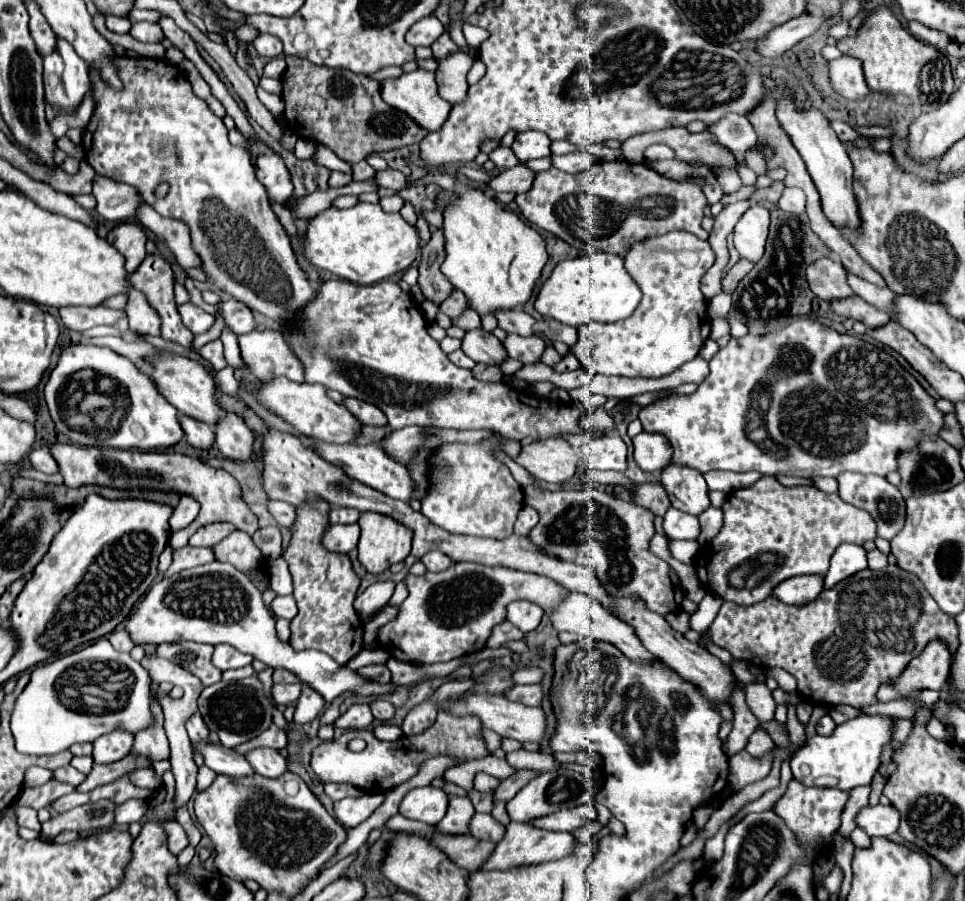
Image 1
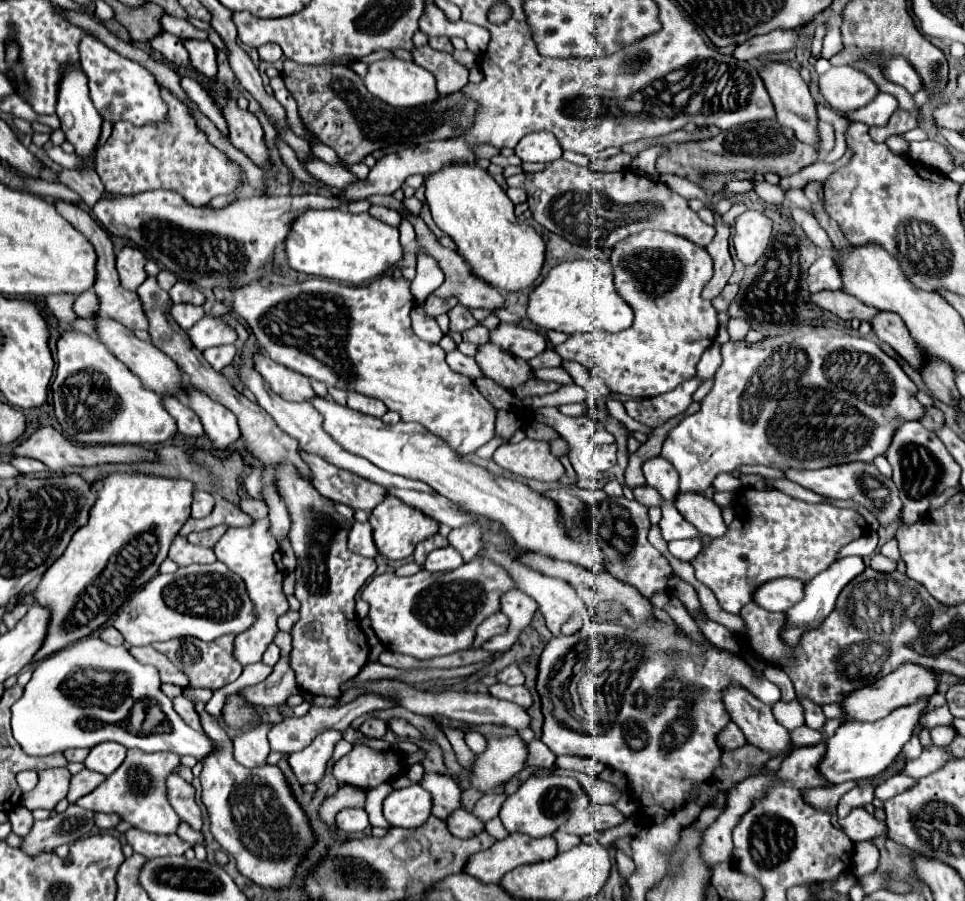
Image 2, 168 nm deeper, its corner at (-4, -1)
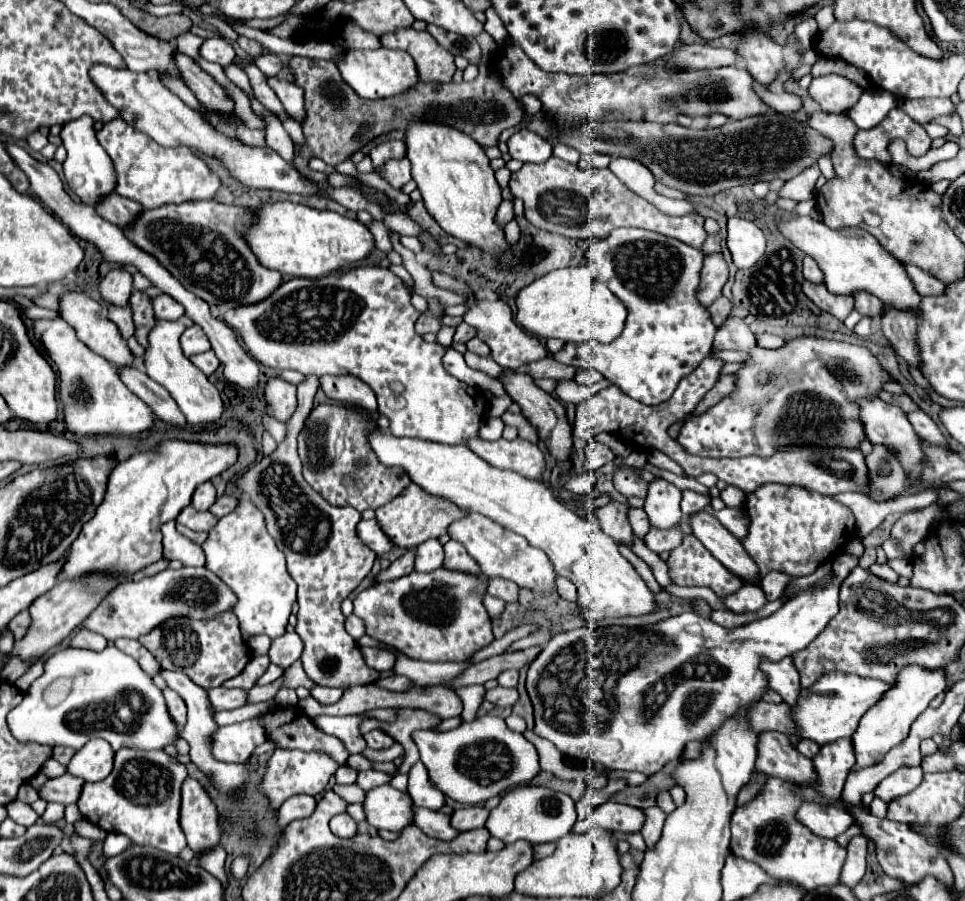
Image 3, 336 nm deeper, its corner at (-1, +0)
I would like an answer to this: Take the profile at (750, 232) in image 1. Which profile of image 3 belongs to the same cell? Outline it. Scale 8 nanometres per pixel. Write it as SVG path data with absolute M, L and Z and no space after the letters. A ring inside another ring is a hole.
M729 218L727 246L737 268L753 266L765 254L765 234L751 220Z

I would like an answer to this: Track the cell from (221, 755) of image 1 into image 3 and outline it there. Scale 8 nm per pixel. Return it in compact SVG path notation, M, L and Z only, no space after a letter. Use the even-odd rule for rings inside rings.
M109 644L101 652L85 648L57 650L45 660L43 676L29 686L23 702L9 712L7 724L21 744L35 742L53 748L71 746L75 750L81 750L91 738L107 740L113 750L163 750L179 738L179 728L173 718L169 718L165 698L153 684L153 678L145 674L131 656L117 650L115 644ZM59 678L69 678L71 690L61 704L49 706L43 700L43 692ZM135 698L141 698L141 704L133 704Z

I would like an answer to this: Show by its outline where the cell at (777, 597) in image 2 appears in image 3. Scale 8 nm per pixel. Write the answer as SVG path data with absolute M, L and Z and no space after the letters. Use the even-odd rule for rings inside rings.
M741 586L735 594L727 596L723 600L729 610L743 614L743 612L757 612L761 610L769 600L765 596L765 590L761 586Z

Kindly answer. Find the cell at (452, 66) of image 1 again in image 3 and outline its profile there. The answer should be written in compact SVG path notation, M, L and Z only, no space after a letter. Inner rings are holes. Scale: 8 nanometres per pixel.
M399 28L395 32L385 34L381 38L381 44L385 48L397 48L409 52L417 64L419 78L423 82L453 80L453 72L455 72L453 54L449 54L443 46L437 46L437 42L433 42L427 30L417 32L413 28Z

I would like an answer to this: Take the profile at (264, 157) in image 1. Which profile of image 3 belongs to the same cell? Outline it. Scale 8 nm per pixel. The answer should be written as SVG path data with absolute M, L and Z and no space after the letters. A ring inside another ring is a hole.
M177 50L177 68L181 70L183 82L191 88L197 100L211 112L231 116L235 112L235 102L227 96L225 88L211 78L191 56Z

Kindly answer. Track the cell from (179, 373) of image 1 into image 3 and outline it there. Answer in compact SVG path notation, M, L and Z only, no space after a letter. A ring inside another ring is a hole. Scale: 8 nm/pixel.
M63 292L61 294L61 308L59 308L61 318L71 324L77 332L77 338L87 344L95 354L103 356L105 360L109 360L113 366L117 368L125 368L125 366L135 366L137 358L133 356L133 352L129 350L129 346L125 344L125 340L121 338L121 332L117 330L117 326L113 326L113 322L107 318L105 306L95 302L93 298L89 298L83 292Z

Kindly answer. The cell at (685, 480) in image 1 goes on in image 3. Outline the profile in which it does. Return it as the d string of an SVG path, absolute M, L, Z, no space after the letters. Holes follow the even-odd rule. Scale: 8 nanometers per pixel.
M701 512L689 518L693 534L703 542L703 546L723 562L733 574L741 576L749 584L759 584L757 564L749 558L741 542L711 514Z

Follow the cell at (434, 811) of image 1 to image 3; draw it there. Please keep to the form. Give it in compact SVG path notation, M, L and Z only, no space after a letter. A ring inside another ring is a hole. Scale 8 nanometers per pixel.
M377 786L365 796L367 822L377 830L401 832L413 822L413 798L407 792L393 790L393 786Z

